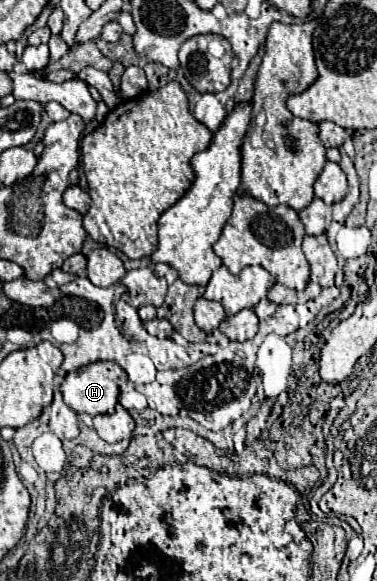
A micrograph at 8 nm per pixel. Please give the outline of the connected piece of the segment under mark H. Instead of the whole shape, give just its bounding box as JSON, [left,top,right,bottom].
[60,361,120,417]

